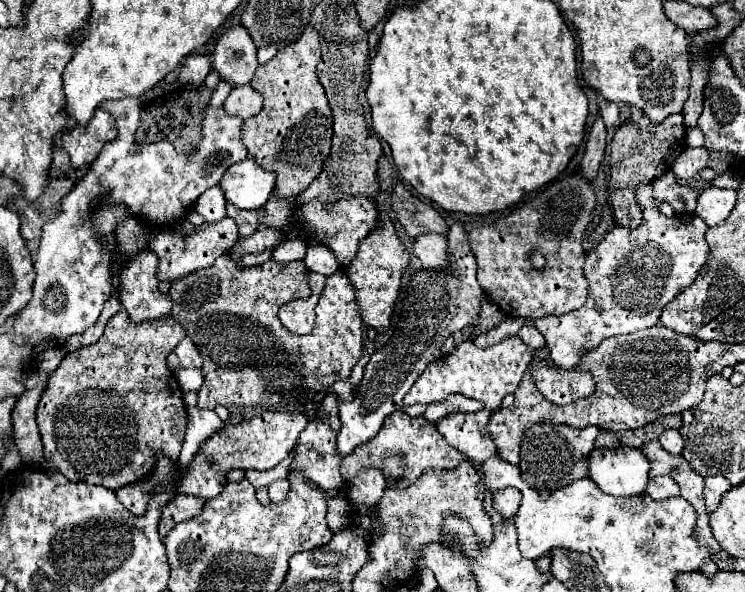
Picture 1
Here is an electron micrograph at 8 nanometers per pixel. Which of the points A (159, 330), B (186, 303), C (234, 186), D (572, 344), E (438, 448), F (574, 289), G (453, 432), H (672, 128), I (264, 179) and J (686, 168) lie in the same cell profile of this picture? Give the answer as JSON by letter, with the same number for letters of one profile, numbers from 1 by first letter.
{"A":1,"B":2,"C":3,"D":4,"E":5,"F":6,"G":7,"H":8,"I":3,"J":9}

